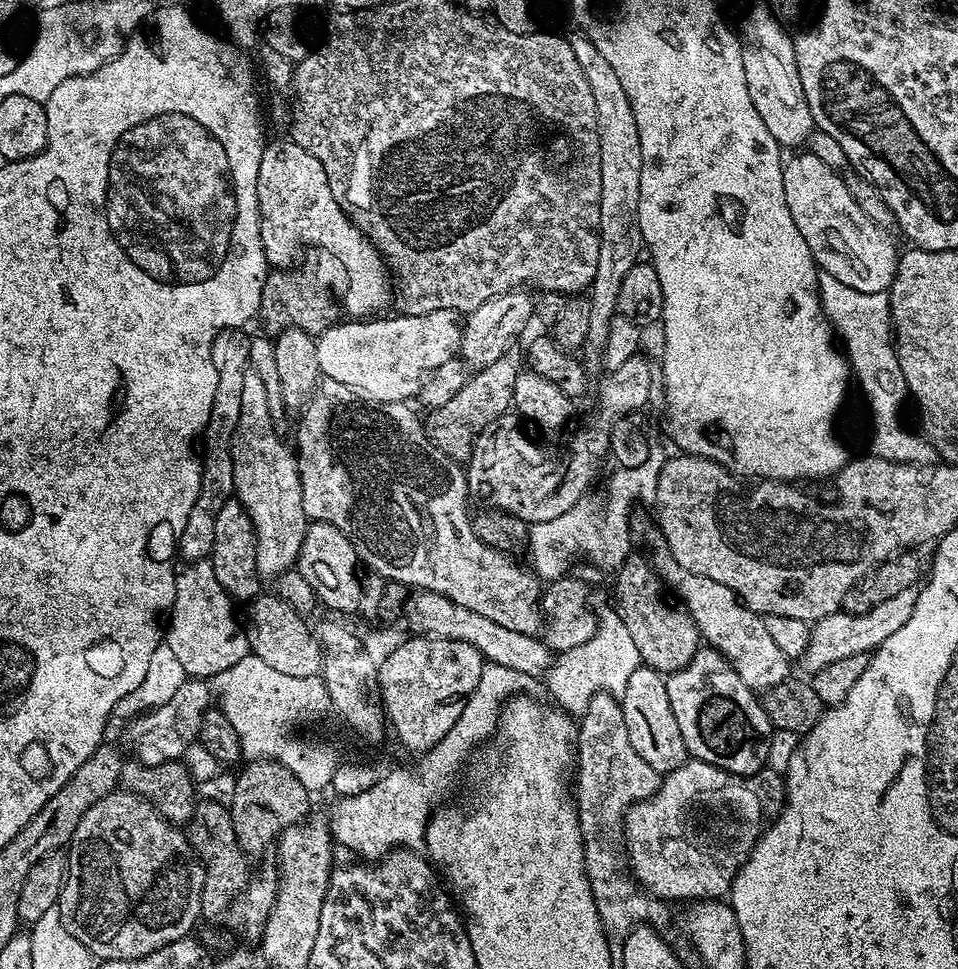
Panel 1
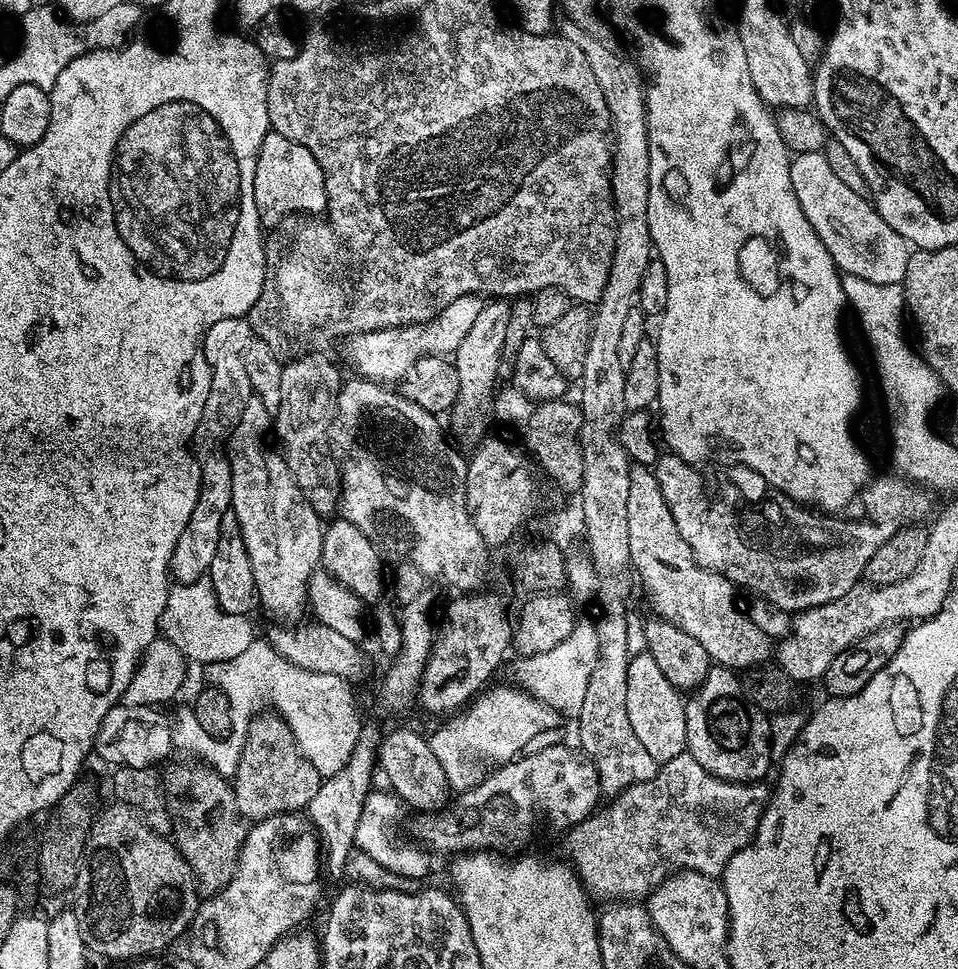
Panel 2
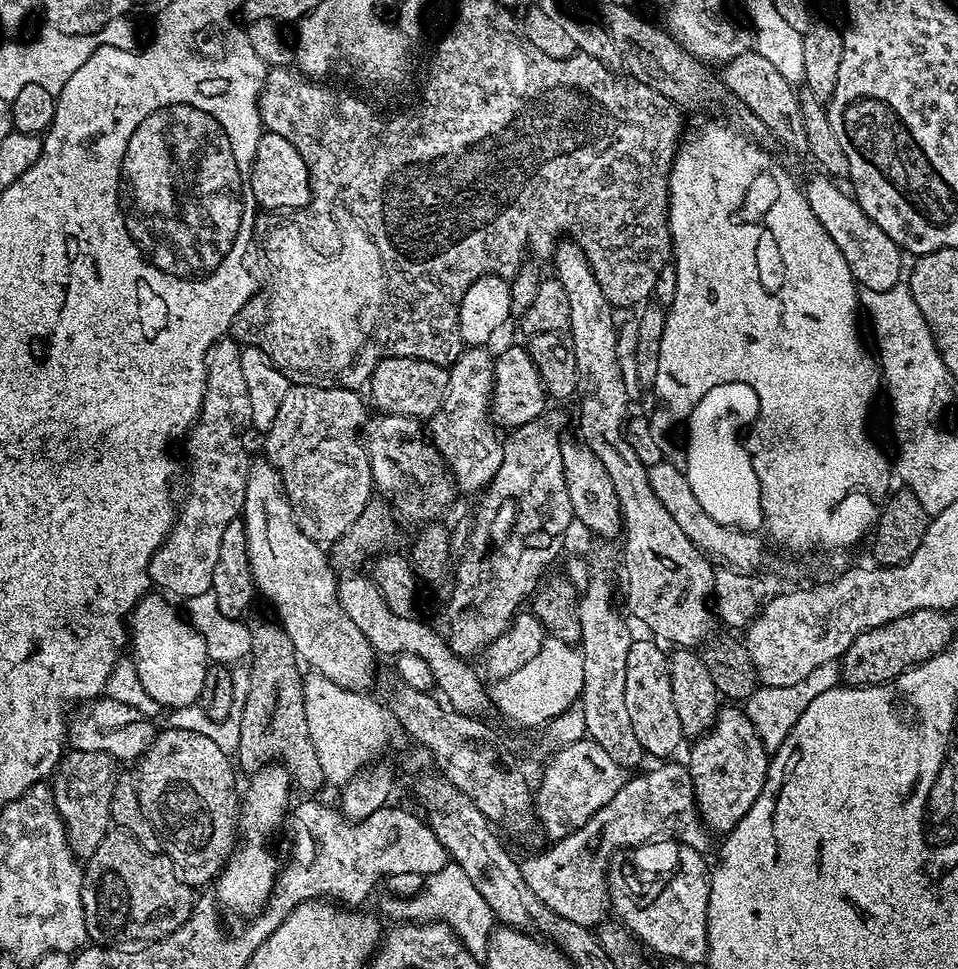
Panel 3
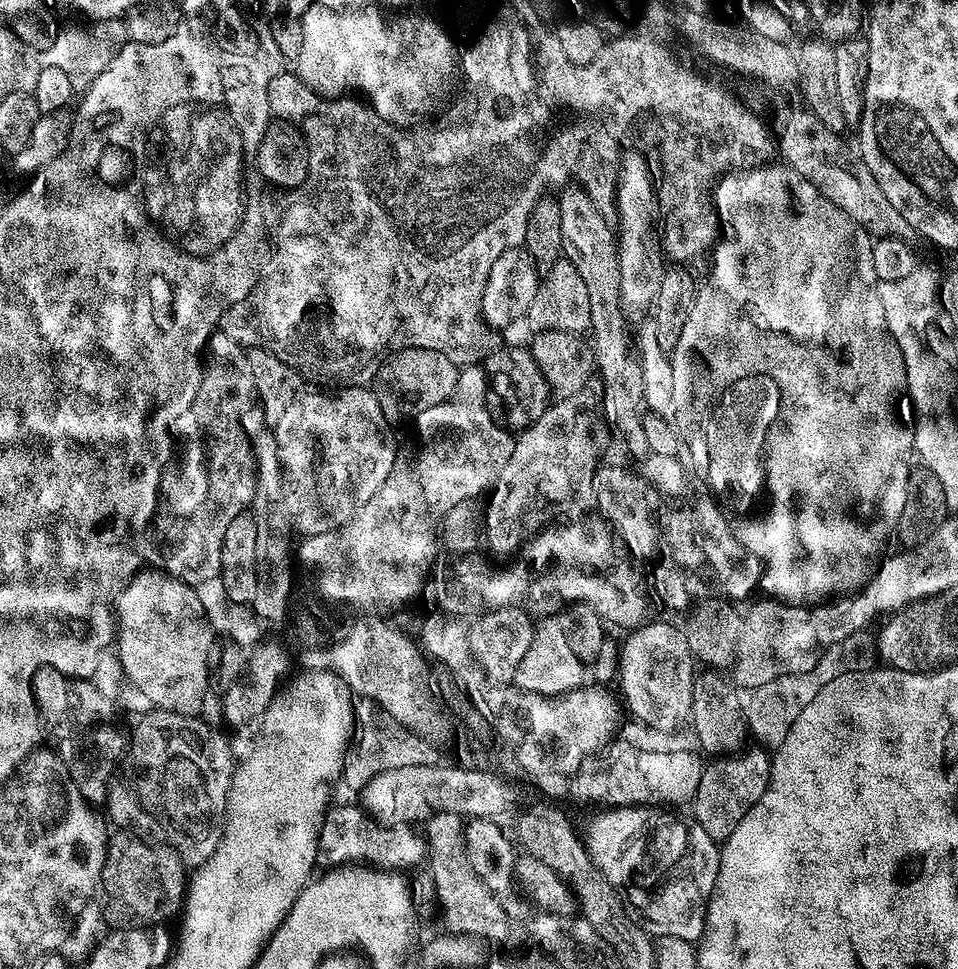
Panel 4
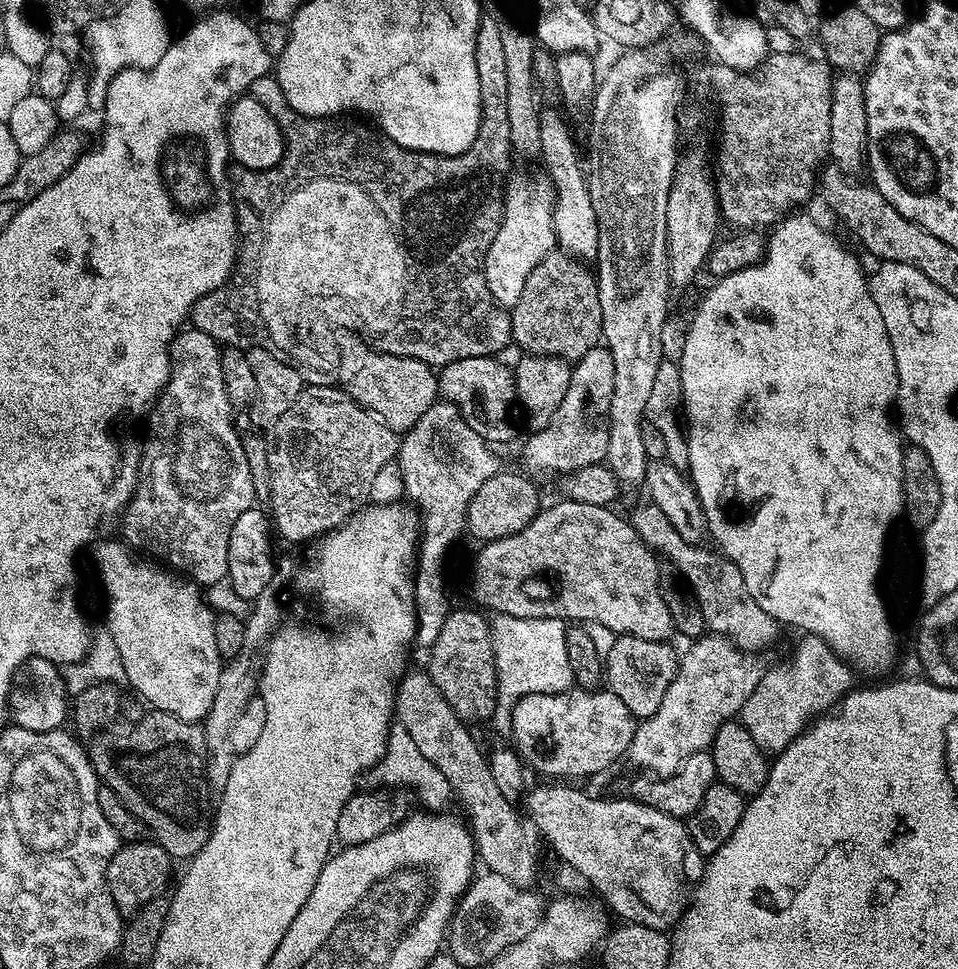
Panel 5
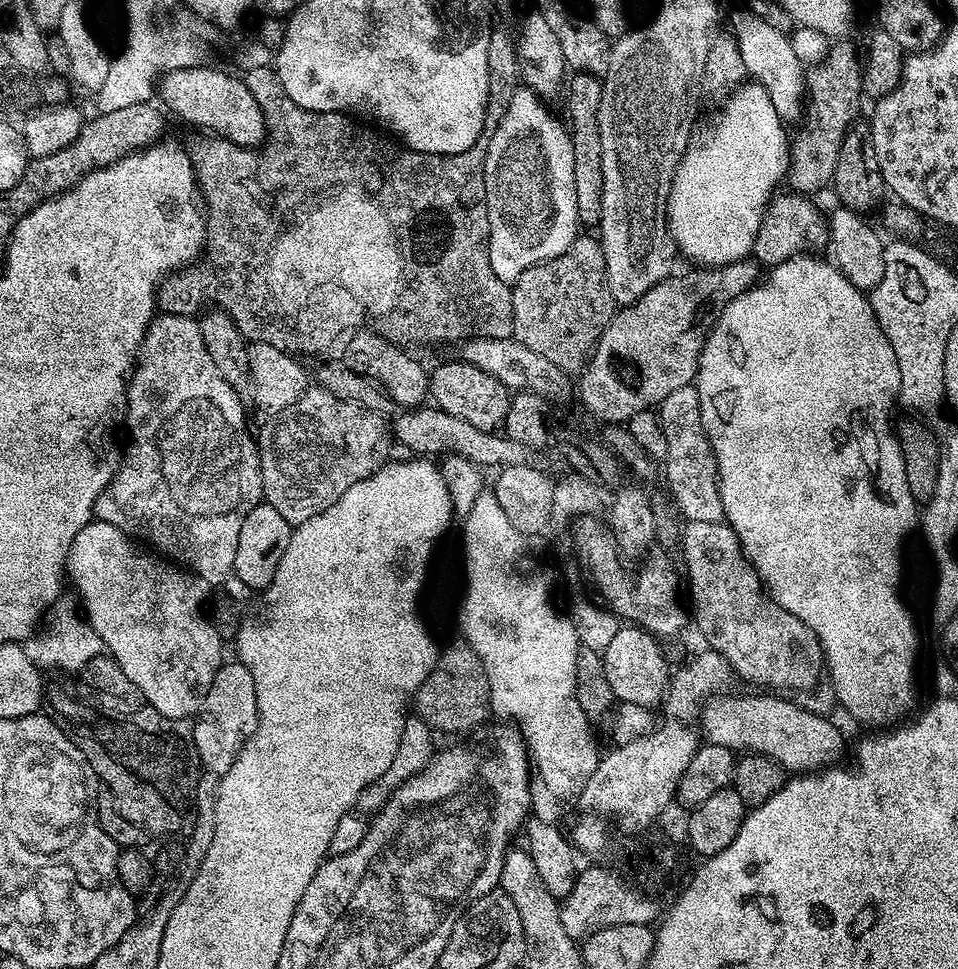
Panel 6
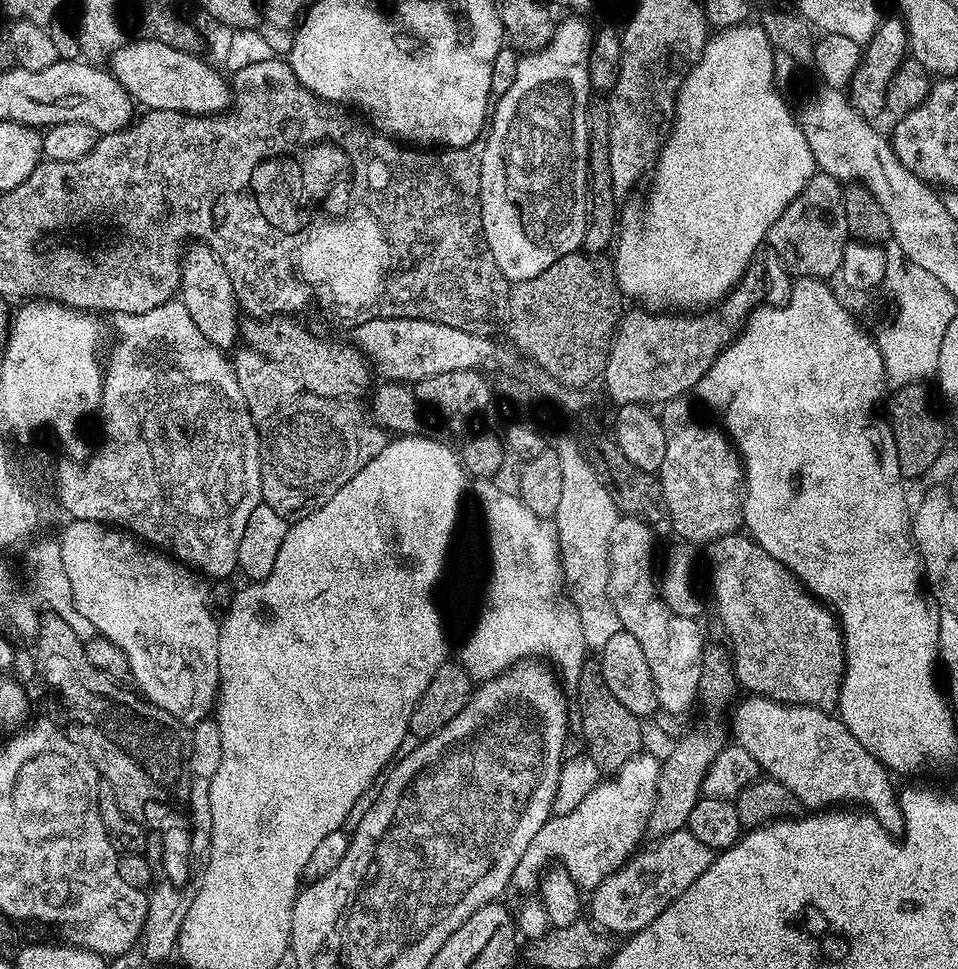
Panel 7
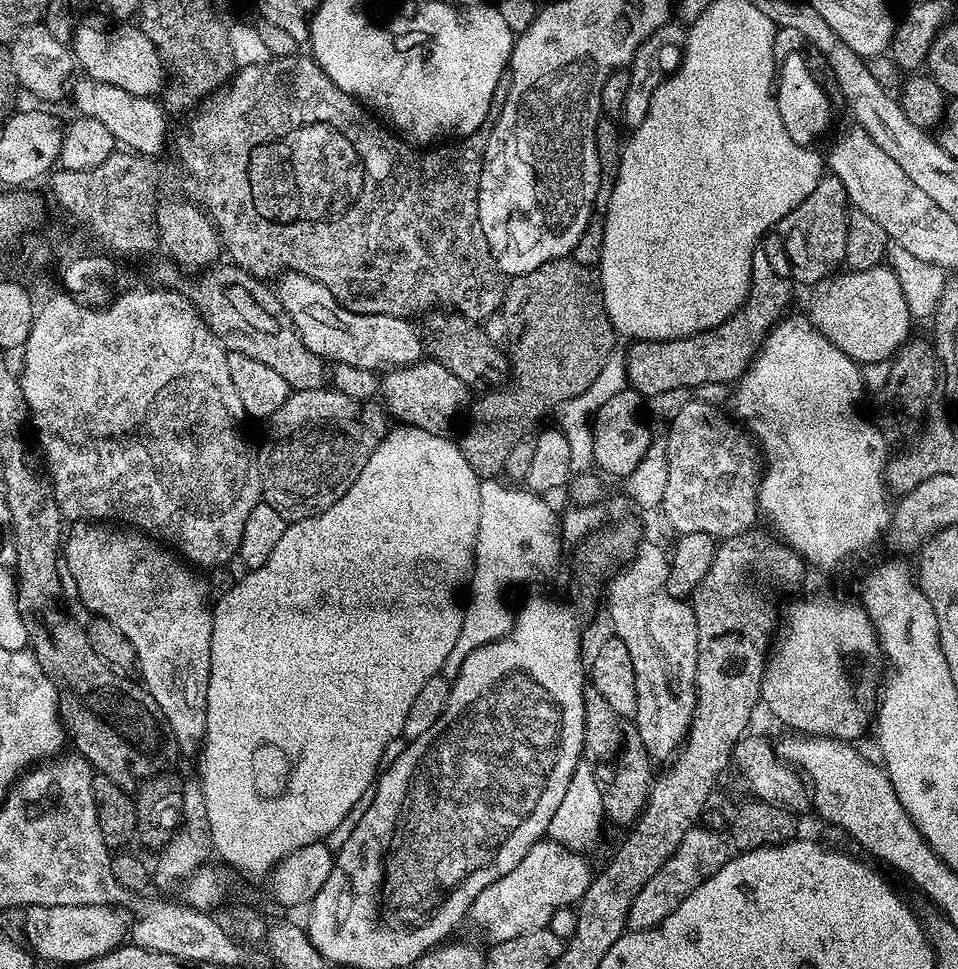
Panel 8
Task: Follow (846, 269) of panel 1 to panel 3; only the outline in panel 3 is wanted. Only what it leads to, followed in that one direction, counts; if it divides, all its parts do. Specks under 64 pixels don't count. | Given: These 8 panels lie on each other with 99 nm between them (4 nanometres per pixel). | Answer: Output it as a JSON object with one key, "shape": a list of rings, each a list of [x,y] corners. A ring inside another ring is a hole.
{"shape":[[[826,174],[819,175],[806,184],[808,201],[815,216],[832,236],[839,237],[844,234],[858,244],[858,254],[871,291],[887,291],[897,287],[901,283],[900,278],[906,259],[902,247],[869,216],[857,199],[855,201],[850,198],[837,185],[839,183],[835,179]]]}

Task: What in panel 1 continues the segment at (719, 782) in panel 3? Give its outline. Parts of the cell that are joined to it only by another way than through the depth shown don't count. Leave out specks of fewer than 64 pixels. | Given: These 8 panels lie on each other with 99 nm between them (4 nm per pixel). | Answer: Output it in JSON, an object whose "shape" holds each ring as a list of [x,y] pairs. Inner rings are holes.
{"shape":[[[701,646],[681,672],[671,673],[666,679],[666,694],[670,694],[670,706],[674,710],[674,718],[678,721],[684,751],[689,757],[739,776],[753,776],[767,765],[774,731],[771,719],[763,709],[761,697],[748,688],[742,678],[738,678],[734,666],[717,648]]]}

